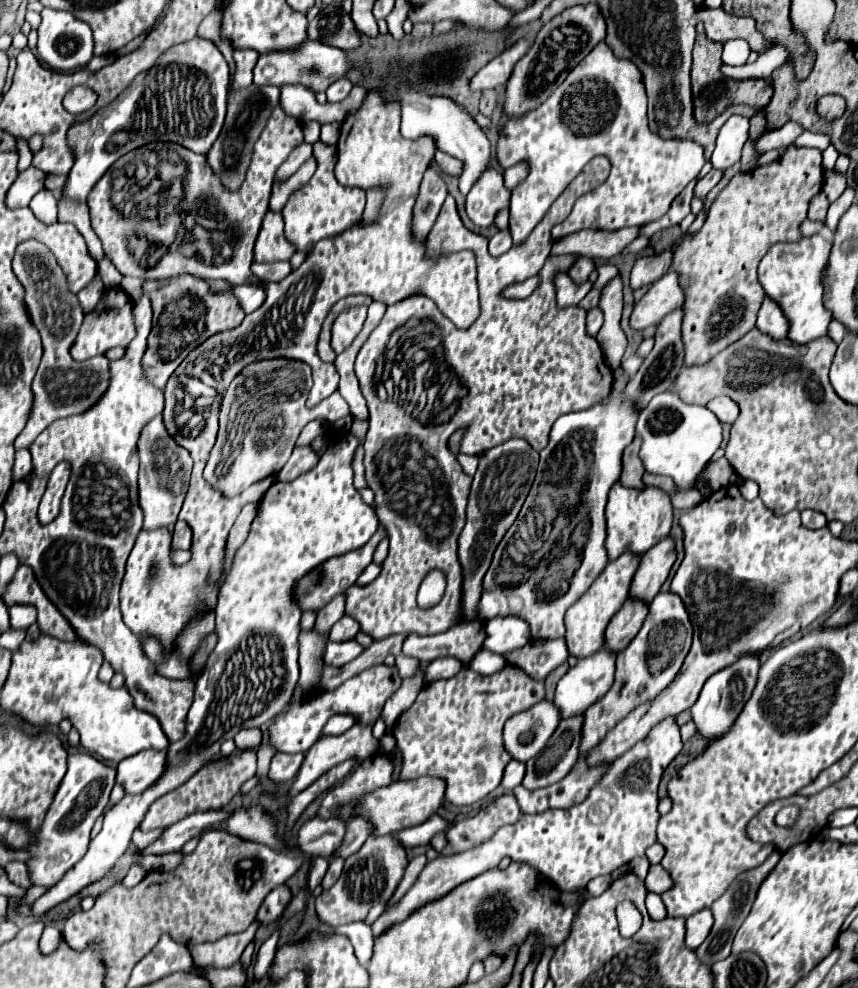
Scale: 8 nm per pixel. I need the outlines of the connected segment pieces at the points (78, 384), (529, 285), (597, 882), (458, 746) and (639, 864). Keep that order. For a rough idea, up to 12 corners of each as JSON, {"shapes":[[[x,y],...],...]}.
{"shapes":[[[24,241],[14,273],[42,335],[34,407],[14,447],[106,391],[108,359],[74,361],[82,309],[62,269]],[[538,277],[508,285],[502,297],[524,299],[538,287]],[[598,877],[586,885],[590,897],[602,895],[612,883],[612,877]],[[506,665],[428,683],[392,729],[400,779],[480,801],[512,759],[502,727],[544,699]],[[646,857],[630,861],[630,871],[644,879],[650,861]]]}

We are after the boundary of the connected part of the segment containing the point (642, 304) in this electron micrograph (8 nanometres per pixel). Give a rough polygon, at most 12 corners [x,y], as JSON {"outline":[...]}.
{"outline":[[670,269],[634,305],[630,325],[658,325],[686,295]]}

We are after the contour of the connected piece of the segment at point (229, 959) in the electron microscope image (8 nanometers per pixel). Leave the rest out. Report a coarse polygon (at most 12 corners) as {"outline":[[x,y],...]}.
{"outline":[[252,923],[240,935],[188,945],[200,967],[232,967],[254,939]]}

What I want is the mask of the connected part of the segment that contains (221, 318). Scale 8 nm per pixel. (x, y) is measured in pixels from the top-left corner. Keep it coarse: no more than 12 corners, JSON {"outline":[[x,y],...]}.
{"outline":[[192,275],[152,291],[142,357],[164,389],[194,347],[246,315]]}

